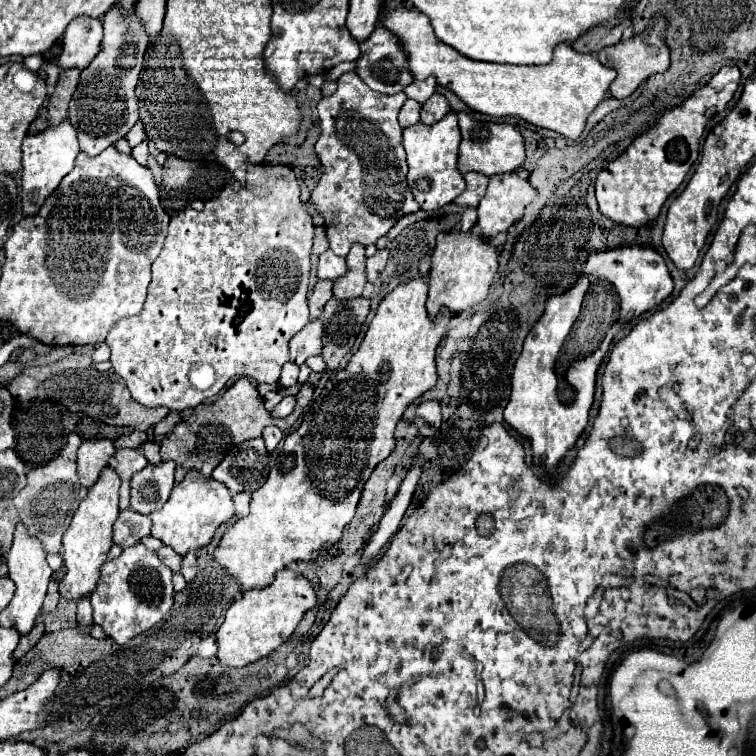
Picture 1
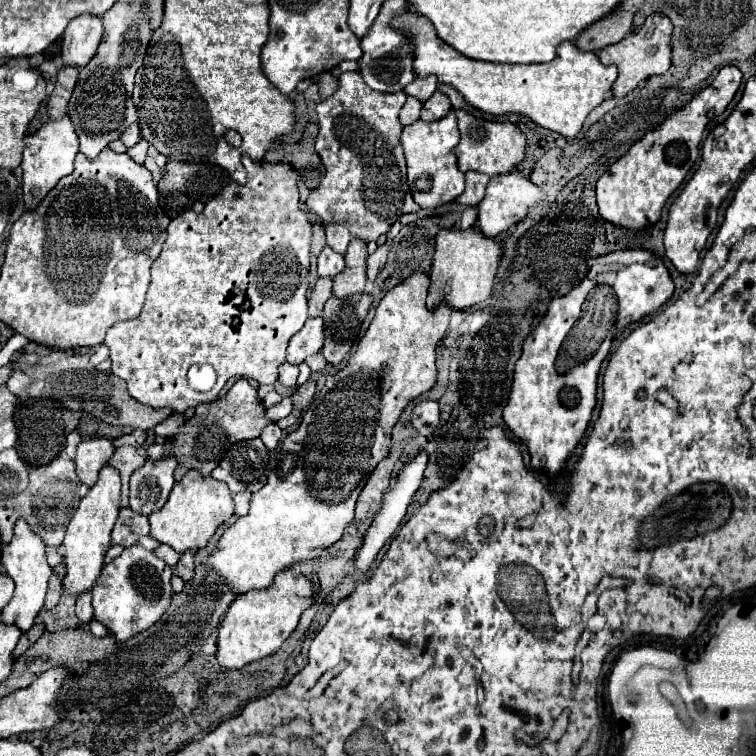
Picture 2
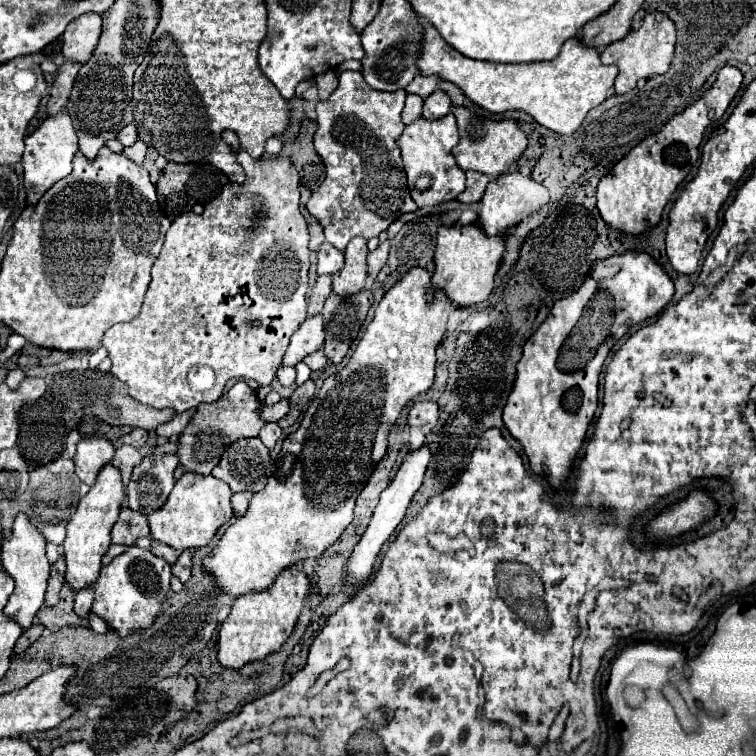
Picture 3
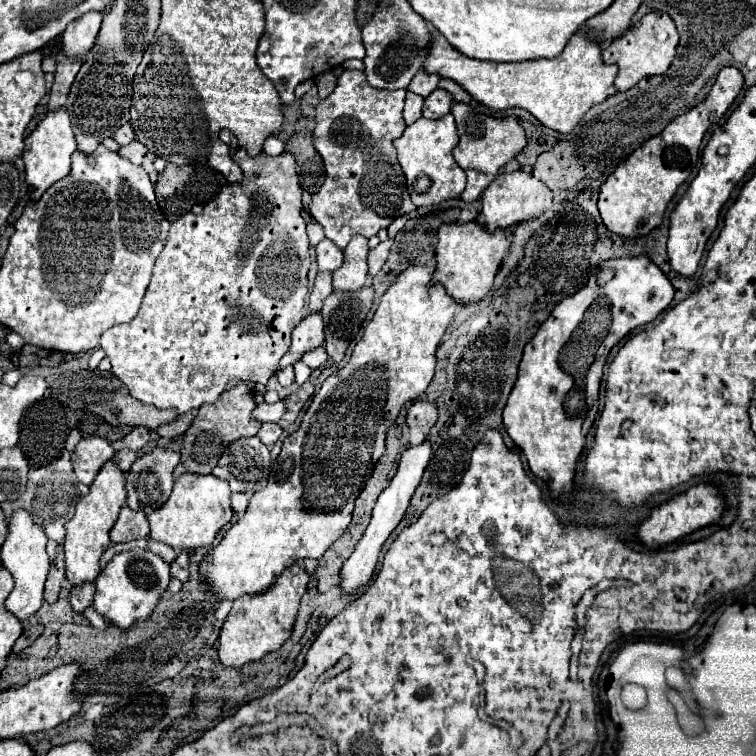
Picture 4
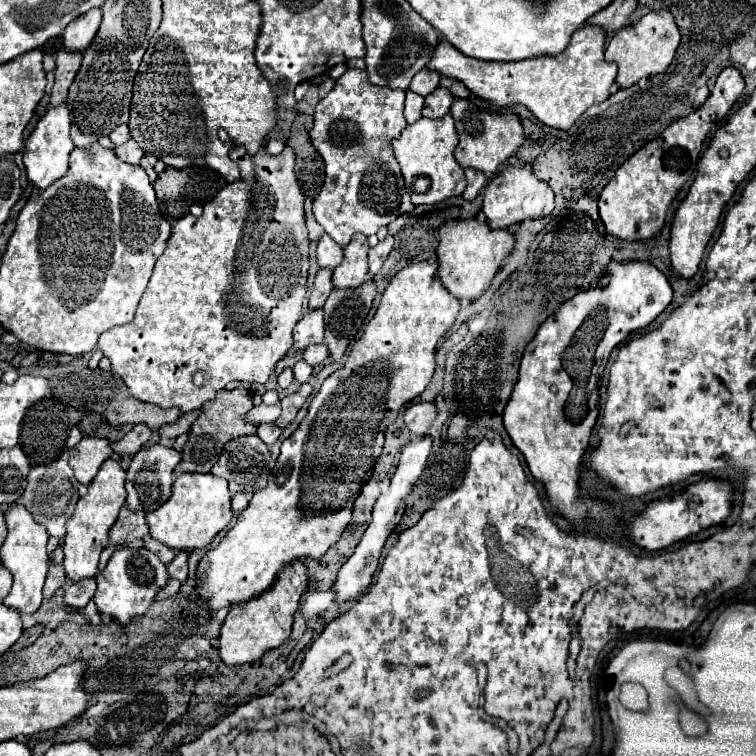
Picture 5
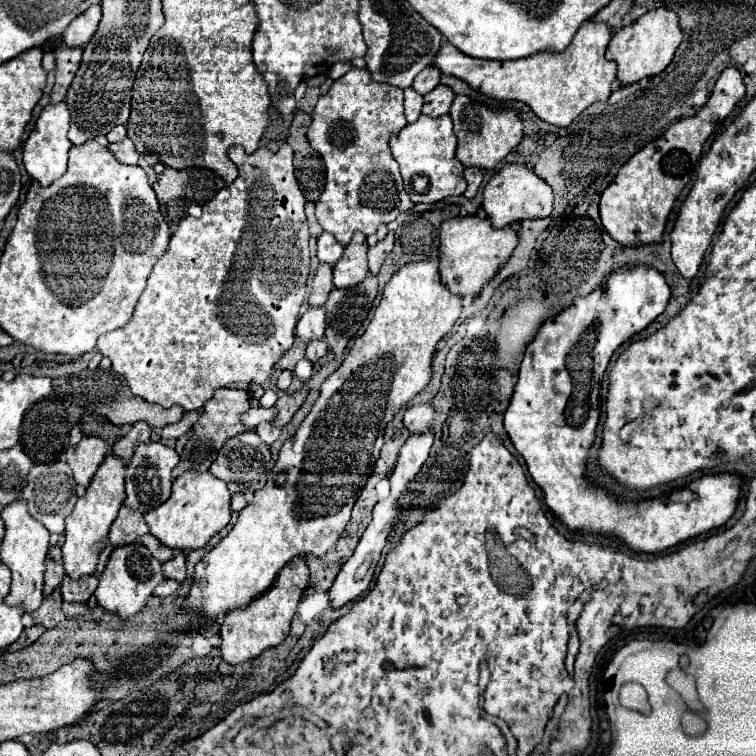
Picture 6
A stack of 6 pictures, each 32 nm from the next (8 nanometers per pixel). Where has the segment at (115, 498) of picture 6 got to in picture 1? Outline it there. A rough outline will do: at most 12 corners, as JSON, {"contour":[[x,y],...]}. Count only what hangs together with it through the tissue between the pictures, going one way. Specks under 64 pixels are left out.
{"contour":[[104,468],[64,532],[60,598],[98,584],[118,518],[120,478]]}

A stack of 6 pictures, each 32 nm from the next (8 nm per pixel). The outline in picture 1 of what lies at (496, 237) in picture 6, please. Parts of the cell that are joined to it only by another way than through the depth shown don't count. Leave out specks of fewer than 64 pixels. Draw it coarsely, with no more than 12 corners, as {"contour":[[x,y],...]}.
{"contour":[[442,232],[428,274],[428,316],[488,296],[498,250]]}

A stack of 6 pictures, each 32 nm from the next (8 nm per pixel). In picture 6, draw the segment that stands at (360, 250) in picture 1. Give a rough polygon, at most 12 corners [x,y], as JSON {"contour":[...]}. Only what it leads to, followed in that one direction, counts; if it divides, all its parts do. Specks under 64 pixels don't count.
{"contour":[[356,232],[334,268],[334,286],[350,288],[368,274],[366,236]]}

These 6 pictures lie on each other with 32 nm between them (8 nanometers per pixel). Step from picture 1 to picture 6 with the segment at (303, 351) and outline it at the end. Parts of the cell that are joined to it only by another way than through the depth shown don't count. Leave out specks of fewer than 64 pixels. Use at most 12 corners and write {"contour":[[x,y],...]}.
{"contour":[[308,308],[296,324],[296,340],[320,340],[326,330],[324,308]]}

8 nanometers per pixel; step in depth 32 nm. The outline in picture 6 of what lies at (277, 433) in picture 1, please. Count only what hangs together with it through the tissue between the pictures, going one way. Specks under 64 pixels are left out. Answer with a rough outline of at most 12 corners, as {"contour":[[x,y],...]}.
{"contour":[[270,422],[256,426],[256,434],[270,446],[280,428]]}

